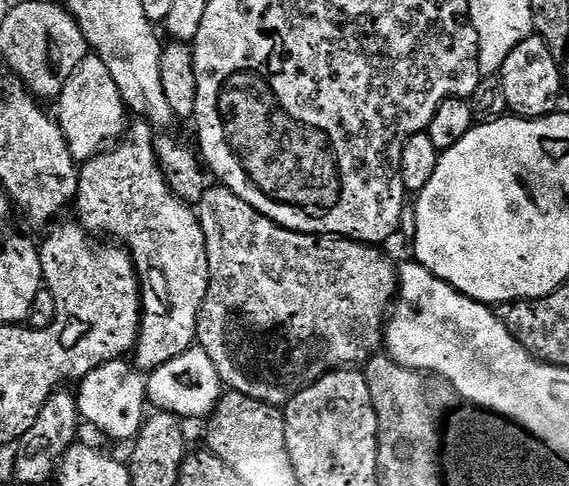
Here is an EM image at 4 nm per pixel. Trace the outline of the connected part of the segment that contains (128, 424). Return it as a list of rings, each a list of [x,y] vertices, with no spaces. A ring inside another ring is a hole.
[[[111,358],[101,362],[82,381],[79,391],[76,391],[79,416],[86,419],[96,428],[108,433],[135,434],[143,423],[143,405],[146,405],[146,389],[143,382],[136,377],[124,359]]]

